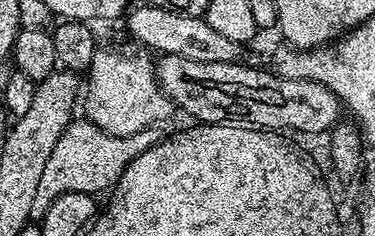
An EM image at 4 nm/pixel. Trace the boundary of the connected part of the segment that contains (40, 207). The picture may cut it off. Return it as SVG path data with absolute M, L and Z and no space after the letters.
M87 118L73 119L72 123L66 126L62 138L58 138L58 146L54 146L50 159L46 162L46 171L42 173L42 178L38 181L38 191L34 194L34 206L32 207L33 217L43 216L50 202L58 198L58 194L70 194L71 192L101 194L100 192L106 191L107 193L115 189L126 166L130 166L130 162L134 162L138 154L150 150L150 146L164 139L165 135L165 129L157 126L138 130L138 134L115 136L94 126Z

